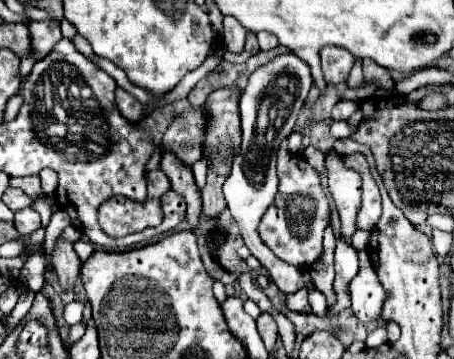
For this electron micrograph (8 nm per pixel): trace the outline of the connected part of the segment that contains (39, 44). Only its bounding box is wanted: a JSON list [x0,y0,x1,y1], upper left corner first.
[19,20,61,76]

